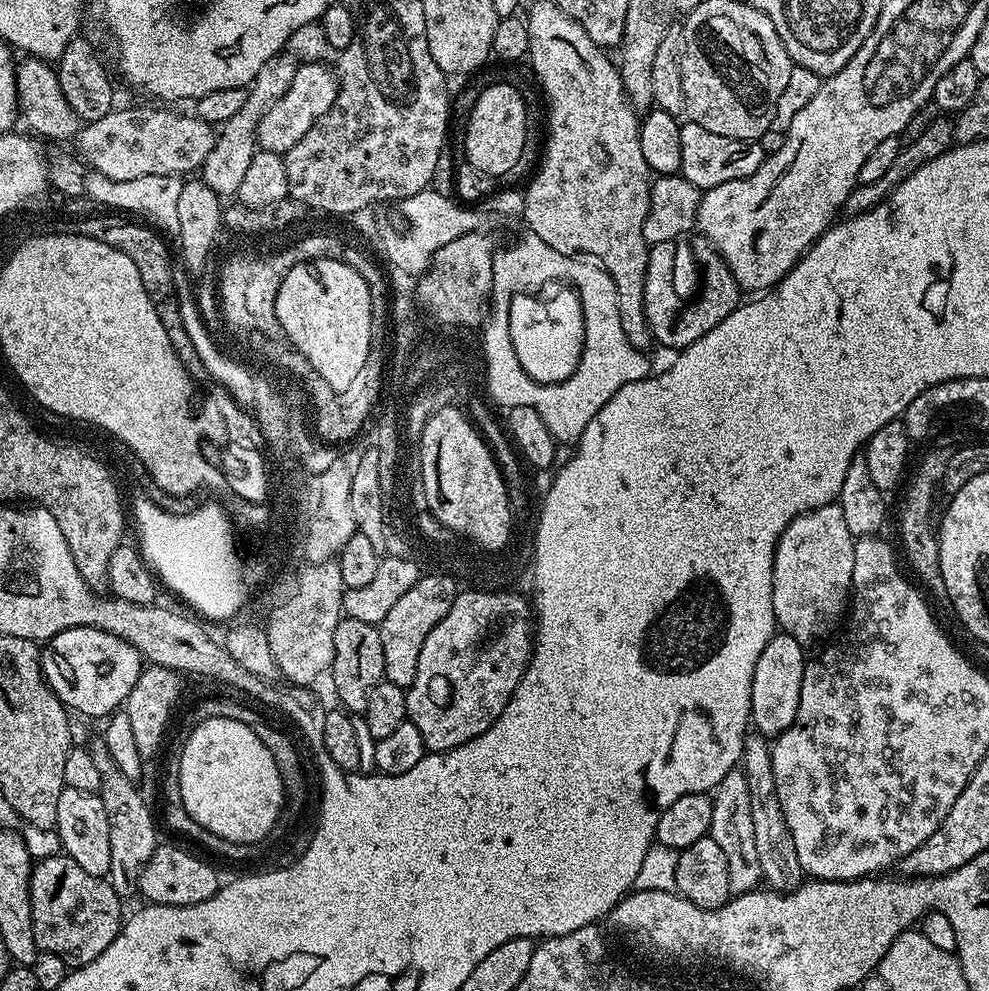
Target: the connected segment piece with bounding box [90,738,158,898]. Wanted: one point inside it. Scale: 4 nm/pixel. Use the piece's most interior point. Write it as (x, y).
(133, 840)

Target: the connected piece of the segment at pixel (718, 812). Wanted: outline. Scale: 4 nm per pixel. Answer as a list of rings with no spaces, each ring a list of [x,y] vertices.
[[[743,767],[729,770],[726,778],[712,796],[712,831],[714,842],[726,854],[726,870],[730,870],[730,886],[733,893],[751,892],[761,883],[758,853],[754,847],[754,825],[750,819],[750,786],[744,777]]]

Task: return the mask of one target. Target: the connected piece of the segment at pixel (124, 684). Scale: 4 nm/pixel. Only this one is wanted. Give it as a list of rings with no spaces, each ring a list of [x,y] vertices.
[[[78,626],[62,630],[47,640],[40,654],[40,669],[44,671],[44,681],[65,708],[84,716],[107,718],[127,701],[134,682],[138,682],[142,657],[121,636]]]

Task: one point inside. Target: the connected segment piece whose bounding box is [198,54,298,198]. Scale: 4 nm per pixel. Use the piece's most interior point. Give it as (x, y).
(237, 141)

